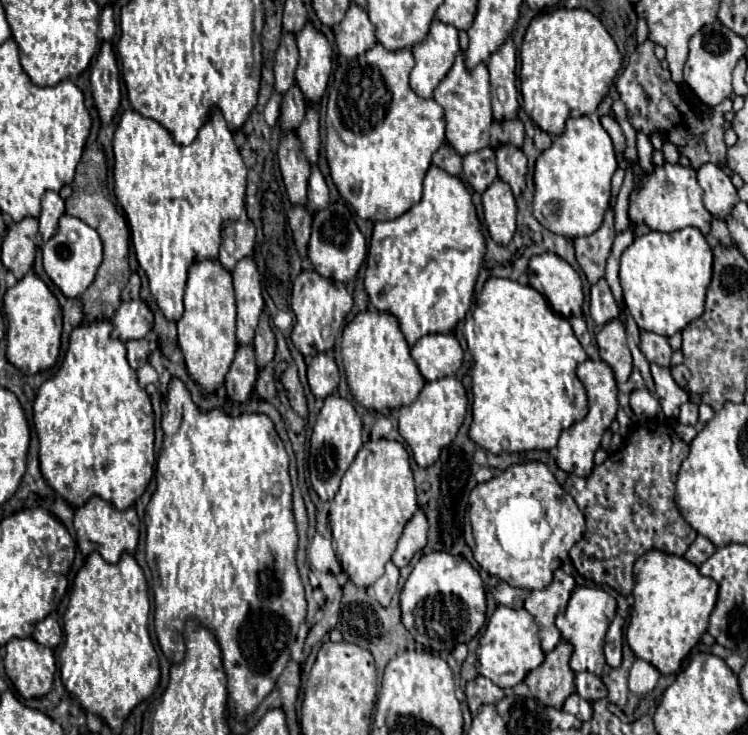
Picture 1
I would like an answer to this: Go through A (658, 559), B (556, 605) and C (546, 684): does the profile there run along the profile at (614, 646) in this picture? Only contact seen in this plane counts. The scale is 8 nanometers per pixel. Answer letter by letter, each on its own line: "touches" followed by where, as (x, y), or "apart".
A: touches (623, 628)
B: apart
C: apart

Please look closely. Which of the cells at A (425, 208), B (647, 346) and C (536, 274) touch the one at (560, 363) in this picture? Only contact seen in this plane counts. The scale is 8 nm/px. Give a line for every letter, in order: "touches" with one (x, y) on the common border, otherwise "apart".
A: touches (470, 308)
B: apart
C: touches (547, 302)

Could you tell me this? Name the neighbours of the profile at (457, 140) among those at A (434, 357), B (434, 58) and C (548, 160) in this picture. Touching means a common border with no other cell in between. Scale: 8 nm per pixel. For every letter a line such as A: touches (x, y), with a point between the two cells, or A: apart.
A: apart
B: touches (445, 74)
C: apart

